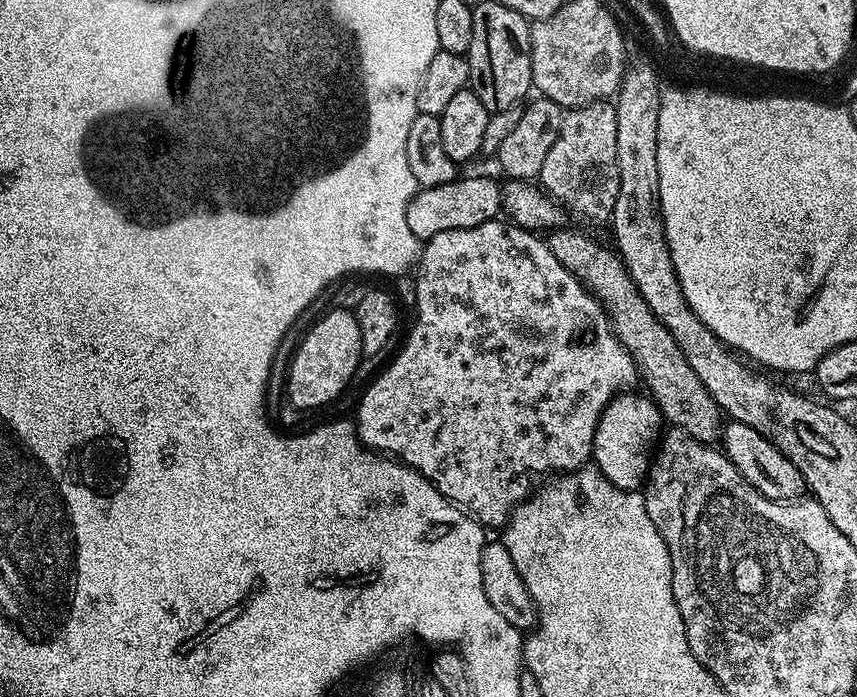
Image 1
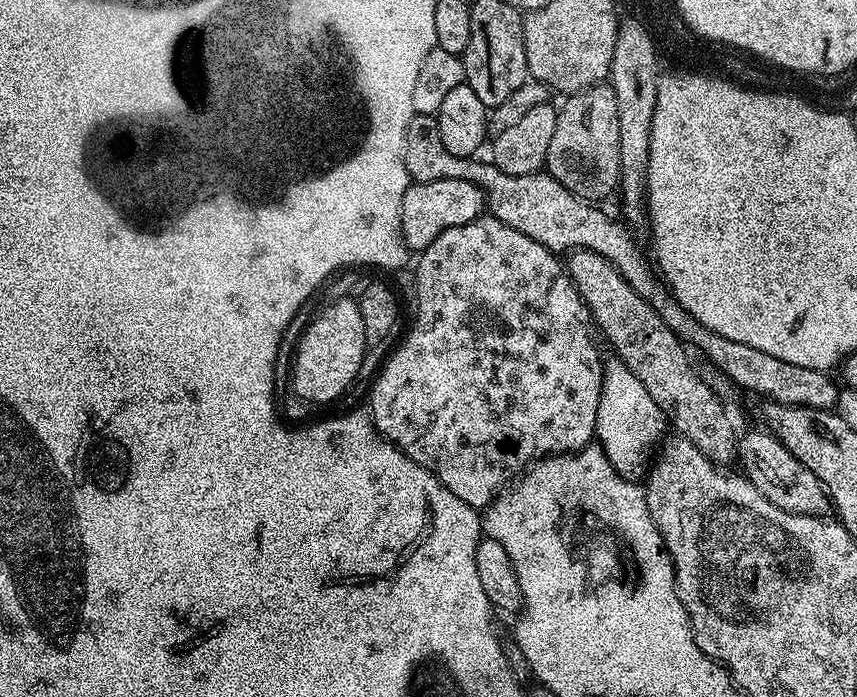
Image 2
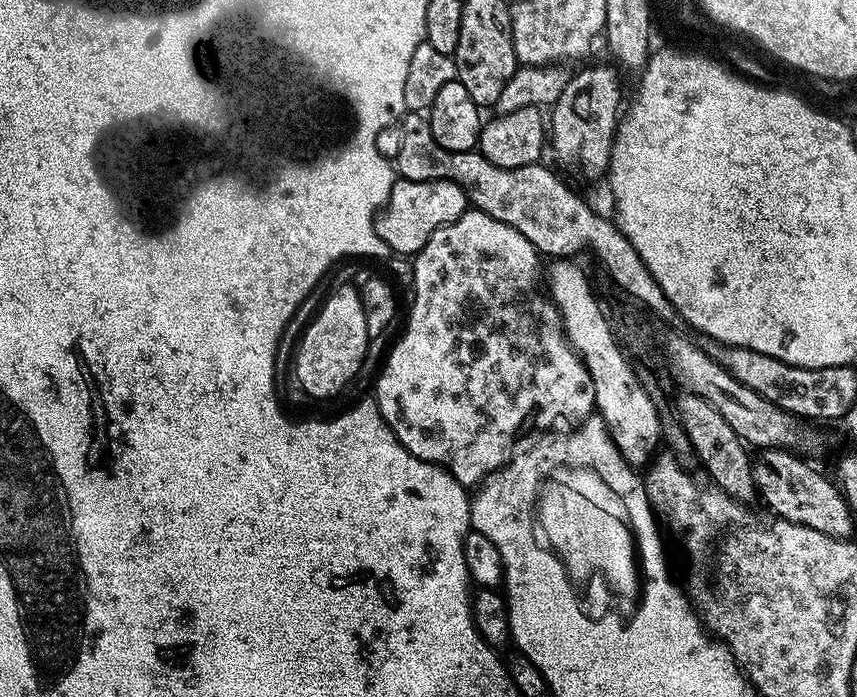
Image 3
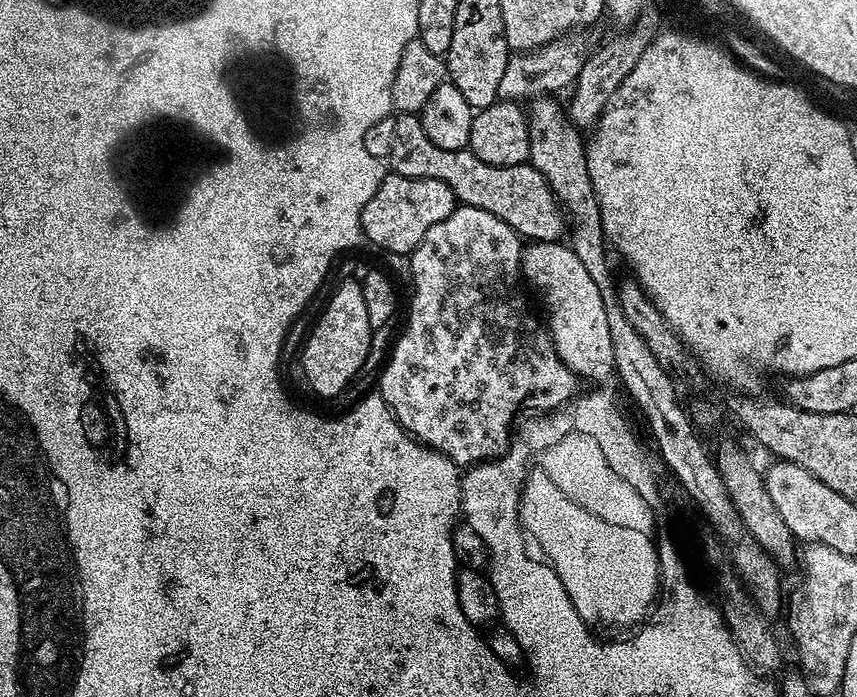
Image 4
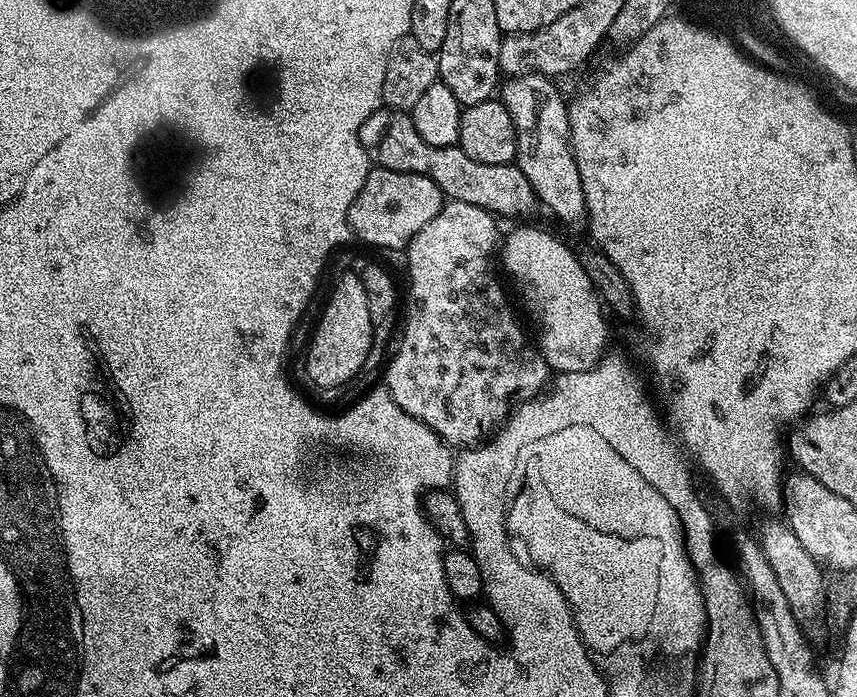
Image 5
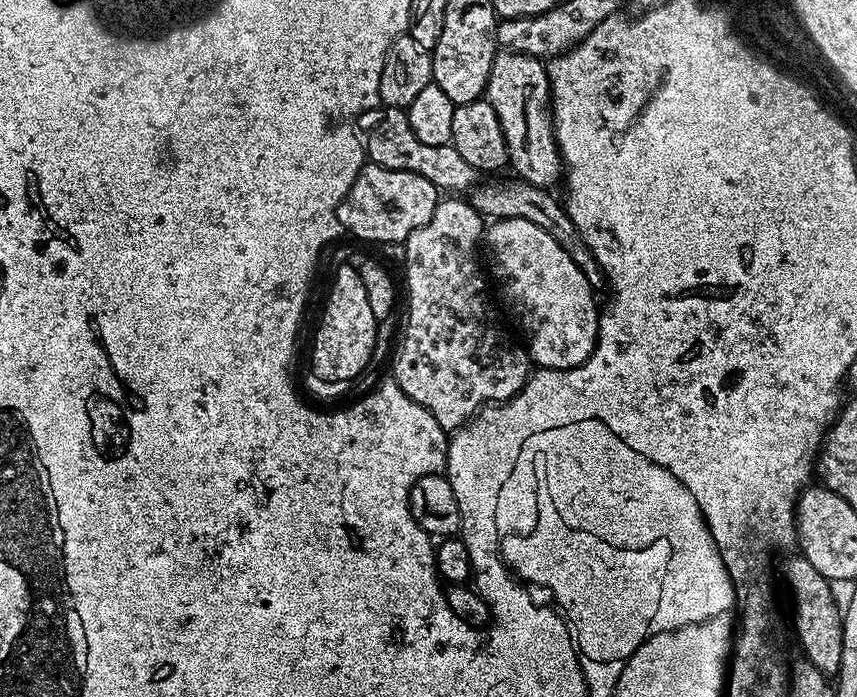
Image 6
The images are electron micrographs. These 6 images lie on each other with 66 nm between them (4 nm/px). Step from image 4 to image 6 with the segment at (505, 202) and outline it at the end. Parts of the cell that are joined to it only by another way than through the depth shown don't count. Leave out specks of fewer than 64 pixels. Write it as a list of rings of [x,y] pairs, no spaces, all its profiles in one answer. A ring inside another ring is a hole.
[[[385,107],[383,111],[368,140],[366,136],[366,156],[371,163],[386,166],[386,170],[406,170],[410,174],[422,174],[422,178],[429,180],[444,194],[464,194],[477,183],[476,168],[470,166],[470,162],[466,162],[466,158],[462,158],[458,150],[454,150],[452,143],[430,146],[418,139],[414,130],[410,130],[410,118],[405,109]]]

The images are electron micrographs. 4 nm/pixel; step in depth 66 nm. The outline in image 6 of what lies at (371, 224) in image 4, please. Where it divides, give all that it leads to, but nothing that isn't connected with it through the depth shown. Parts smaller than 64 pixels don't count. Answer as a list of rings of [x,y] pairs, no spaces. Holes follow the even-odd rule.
[[[365,163],[363,170],[354,178],[354,186],[346,194],[346,198],[338,206],[336,213],[340,219],[340,227],[345,233],[357,236],[360,240],[369,240],[372,244],[396,244],[407,240],[409,234],[418,230],[418,226],[426,226],[434,214],[434,206],[438,199],[438,190],[422,174],[410,174],[406,170],[386,170],[386,166]]]

